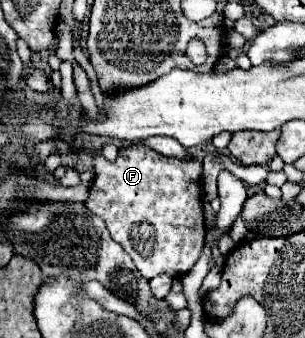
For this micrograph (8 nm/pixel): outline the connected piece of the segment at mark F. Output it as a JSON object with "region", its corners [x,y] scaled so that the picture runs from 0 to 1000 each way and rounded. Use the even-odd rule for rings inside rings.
{"region":[[[462,426],[403,432],[377,479],[351,479],[318,444],[292,444],[311,497],[311,533],[292,556],[292,586],[279,609],[325,645],[344,651],[364,704],[390,716],[410,746],[436,763],[449,799],[475,822],[508,822],[515,811],[554,811],[561,822],[607,817],[633,781],[652,769],[659,734],[672,722],[672,645],[666,645],[666,586],[659,586],[659,485],[646,467],[587,473],[534,462]]]}

